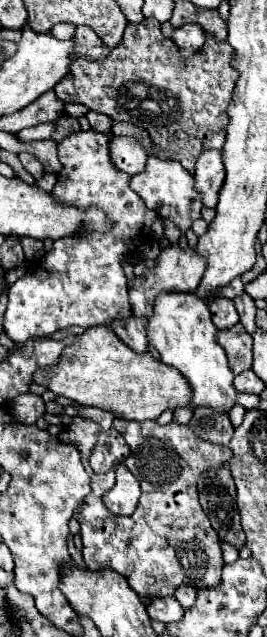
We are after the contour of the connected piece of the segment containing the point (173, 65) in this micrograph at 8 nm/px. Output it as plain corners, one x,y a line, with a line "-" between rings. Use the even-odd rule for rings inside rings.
143,20
141,24
129,22
123,36
125,40
115,46
103,62
91,62
85,58
73,60
73,64
69,66
69,76
61,80
61,84
57,84
55,88
57,98
63,102
79,102
85,104
89,110
107,114
109,118
143,126
149,132
157,158
177,160
189,174
193,174
195,162
205,148
223,148
229,124
227,108
233,100
235,84
239,78
239,72
231,66
235,50
229,42
219,42
213,34
209,34
207,46
197,50
193,56
185,58
181,50
161,34
159,24
155,20

